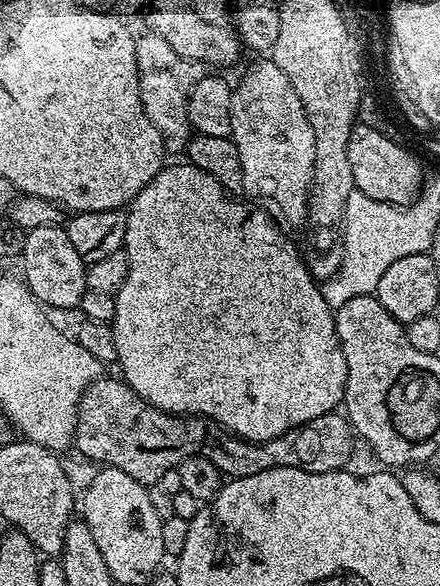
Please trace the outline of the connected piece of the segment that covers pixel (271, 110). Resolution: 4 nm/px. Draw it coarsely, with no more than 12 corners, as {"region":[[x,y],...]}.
{"region":[[274,60],[232,88],[243,191],[310,214],[316,138]]}

